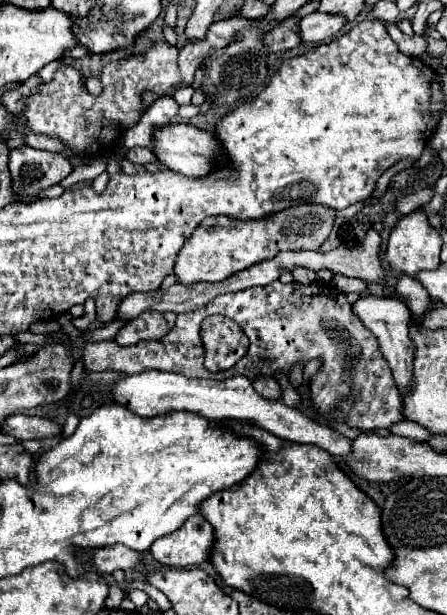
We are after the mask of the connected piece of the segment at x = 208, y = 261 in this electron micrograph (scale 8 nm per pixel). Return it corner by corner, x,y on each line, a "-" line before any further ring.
300,204
280,210
260,220
238,222
236,226
198,226
196,232
186,240
184,248
178,254
174,272
178,282
196,284
196,282
222,282
228,276
250,268
262,260
274,258
278,252
300,252
300,250
318,250
322,242
330,236
334,226
336,210
320,204

